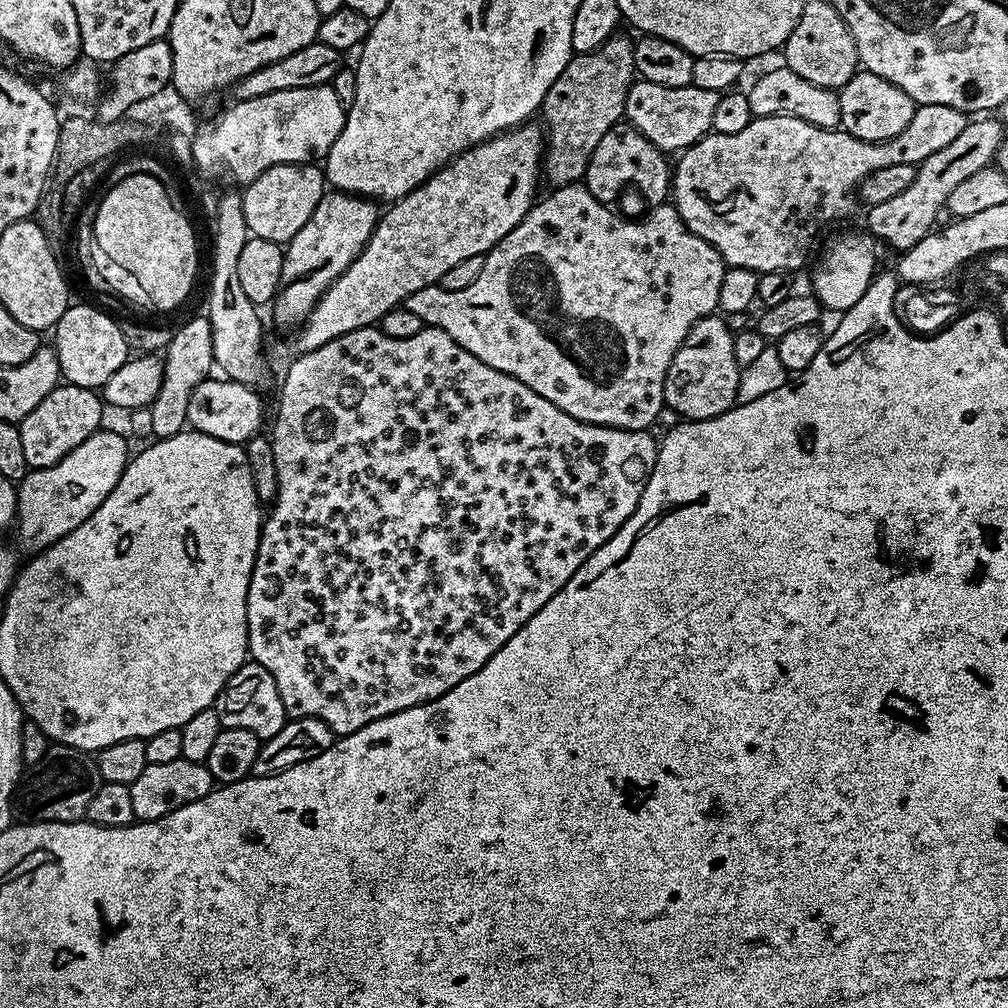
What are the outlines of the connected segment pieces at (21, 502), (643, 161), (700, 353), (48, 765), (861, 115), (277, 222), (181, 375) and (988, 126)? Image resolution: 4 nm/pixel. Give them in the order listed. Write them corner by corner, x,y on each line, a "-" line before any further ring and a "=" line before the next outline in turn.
101,430
90,434
82,446
74,446
74,450
54,466
31,469
19,481
16,494
16,520
21,538
32,550
39,550
82,526
82,522
102,506
110,490
118,486
118,478
122,478
129,459
127,442
116,432
=
621,122
606,130
602,142
594,146
582,183
594,198
609,206
615,205
615,200
628,187
637,188
649,200
649,205
663,204
670,196
670,164
664,160
667,160
665,153
655,148
637,128
=
723,315
707,316
692,327
690,334
684,340
684,345
678,350
678,354
674,354
674,362
670,362
670,370
666,370
664,402
667,407
675,410
677,417
684,420
709,420
726,414
736,407
741,366
735,360
734,344
735,335
727,328
=
53,743
42,759
27,765
12,791
12,811
20,822
70,822
87,817
90,798
100,789
102,781
95,759
78,748
=
857,71
856,75
839,89
840,128
859,140
889,140
906,126
910,126
910,118
915,114
917,105
898,86
886,82
886,78
878,78
878,74
=
315,163
275,164
267,168
254,182
243,189
242,210
246,214
246,226
249,233
258,238
284,246
306,226
310,214
326,194
326,173
323,167
=
200,314
193,320
186,321
180,329
175,329
172,332
172,341
168,343
162,359
164,362
162,386
150,405
150,426
152,436
156,440
165,440
185,431
188,423
190,394
194,394
194,388
213,375
212,327
207,315
=
972,118
967,126
949,142
942,146
938,154
930,154
916,169
914,182
902,190
895,198
886,202
878,202
871,205
868,216
867,231
871,232
877,241
889,244
892,248
907,250
913,248
922,238
926,238
937,227
936,219
940,211
945,211
950,193
970,174
989,167
996,159
996,151
999,150
1001,142
1006,138
1005,125
999,119
993,118

